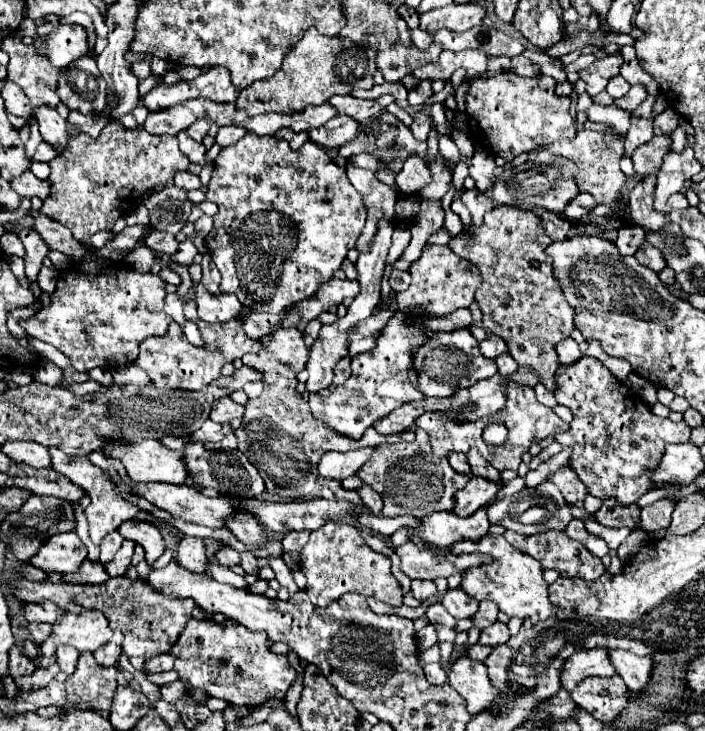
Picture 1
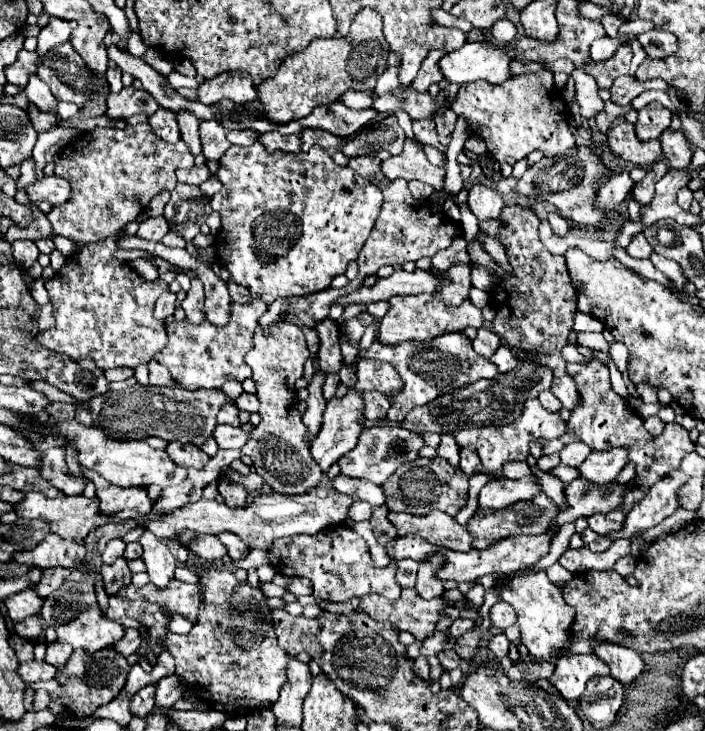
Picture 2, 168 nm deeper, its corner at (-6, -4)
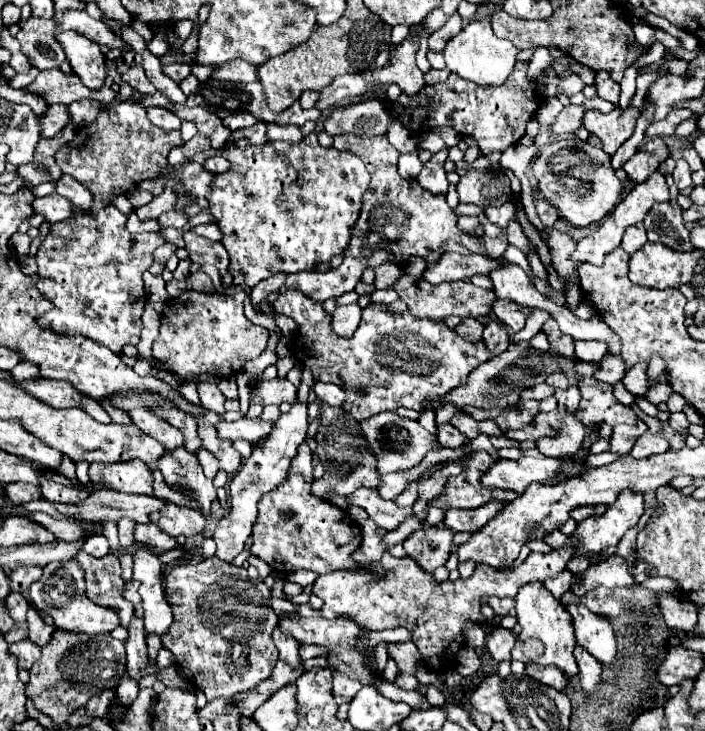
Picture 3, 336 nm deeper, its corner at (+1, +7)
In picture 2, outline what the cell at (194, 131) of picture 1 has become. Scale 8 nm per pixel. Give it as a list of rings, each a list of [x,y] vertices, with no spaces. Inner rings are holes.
[[[214,121],[200,123],[200,139],[202,139],[202,153],[206,159],[216,161],[230,147],[224,127],[220,127],[220,123]]]

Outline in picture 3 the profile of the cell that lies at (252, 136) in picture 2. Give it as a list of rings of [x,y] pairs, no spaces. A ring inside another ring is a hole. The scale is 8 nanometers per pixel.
[[[245,114],[245,116],[227,116],[223,122],[231,130],[241,130],[241,128],[253,126],[257,122],[257,118],[255,116],[249,116],[249,114]]]

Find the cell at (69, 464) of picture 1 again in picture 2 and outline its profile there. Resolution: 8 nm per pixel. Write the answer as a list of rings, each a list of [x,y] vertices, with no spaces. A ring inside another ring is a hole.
[[[82,471],[82,475],[96,485],[100,515],[114,515],[116,511],[124,509],[134,509],[142,515],[148,515],[152,511],[152,501],[148,499],[144,487],[116,487],[94,471]]]

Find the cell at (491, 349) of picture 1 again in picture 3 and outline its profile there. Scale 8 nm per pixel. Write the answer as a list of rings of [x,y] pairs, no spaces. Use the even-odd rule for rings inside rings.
[[[465,318],[465,320],[459,322],[459,326],[455,328],[455,332],[459,336],[463,336],[465,340],[469,340],[469,342],[477,342],[477,340],[481,340],[483,324],[479,320],[475,320],[475,318]]]

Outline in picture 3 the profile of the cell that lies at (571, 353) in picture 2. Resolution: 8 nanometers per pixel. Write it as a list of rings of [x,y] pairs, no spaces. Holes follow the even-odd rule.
[[[605,340],[575,342],[575,354],[579,360],[585,360],[585,362],[597,362],[607,350],[609,350],[609,346]]]

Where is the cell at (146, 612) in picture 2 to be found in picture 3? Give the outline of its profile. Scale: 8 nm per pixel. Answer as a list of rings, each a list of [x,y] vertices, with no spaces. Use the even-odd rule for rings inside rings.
[[[131,580],[125,584],[125,592],[123,592],[123,597],[129,600],[132,604],[137,604],[137,602],[142,602],[141,597],[138,593],[139,582]]]

